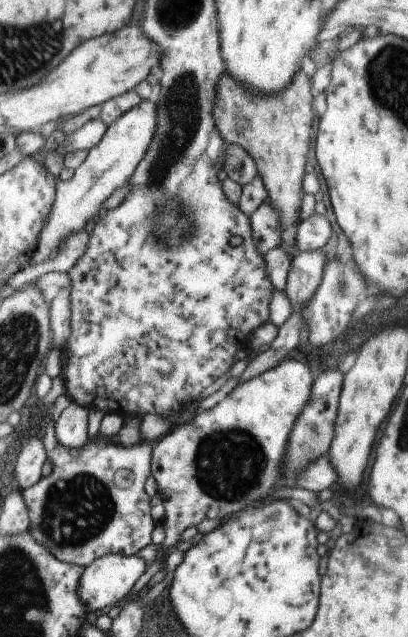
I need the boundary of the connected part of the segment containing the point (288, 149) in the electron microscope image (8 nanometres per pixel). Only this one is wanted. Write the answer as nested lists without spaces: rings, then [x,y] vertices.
[[[224,71],[218,79],[218,93],[216,103],[212,107],[212,119],[216,125],[216,131],[227,144],[242,147],[252,161],[254,161],[257,176],[260,177],[266,199],[270,207],[276,211],[280,221],[280,243],[290,259],[296,255],[294,237],[300,221],[298,209],[304,195],[302,191],[302,177],[306,175],[305,163],[310,160],[310,127],[315,112],[312,106],[312,93],[310,93],[310,81],[302,71],[296,71],[290,85],[286,85],[276,95],[250,95],[236,83],[232,77],[228,77]]]

